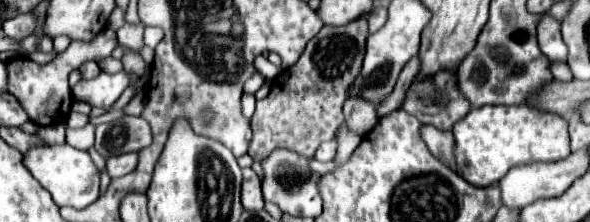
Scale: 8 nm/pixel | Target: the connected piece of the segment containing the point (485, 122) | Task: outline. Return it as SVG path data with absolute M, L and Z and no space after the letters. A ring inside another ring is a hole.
M529 103L519 105L485 105L467 113L465 119L455 123L455 159L457 173L475 187L489 187L499 183L507 171L519 163L531 161L561 161L569 149L567 121L555 113L541 111Z

